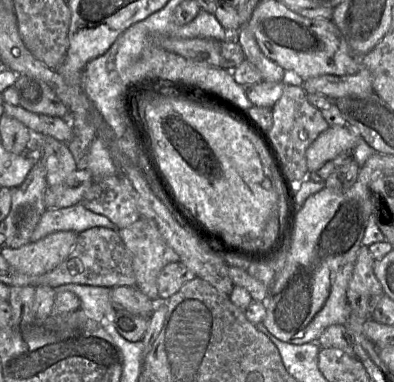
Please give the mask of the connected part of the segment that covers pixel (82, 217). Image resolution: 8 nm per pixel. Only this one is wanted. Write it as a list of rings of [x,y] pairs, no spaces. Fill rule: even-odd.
[[[82,203],[58,208],[47,209],[31,235],[31,242],[59,231],[73,231],[78,234],[93,228],[105,227],[118,232],[118,227],[106,216],[88,210]]]

